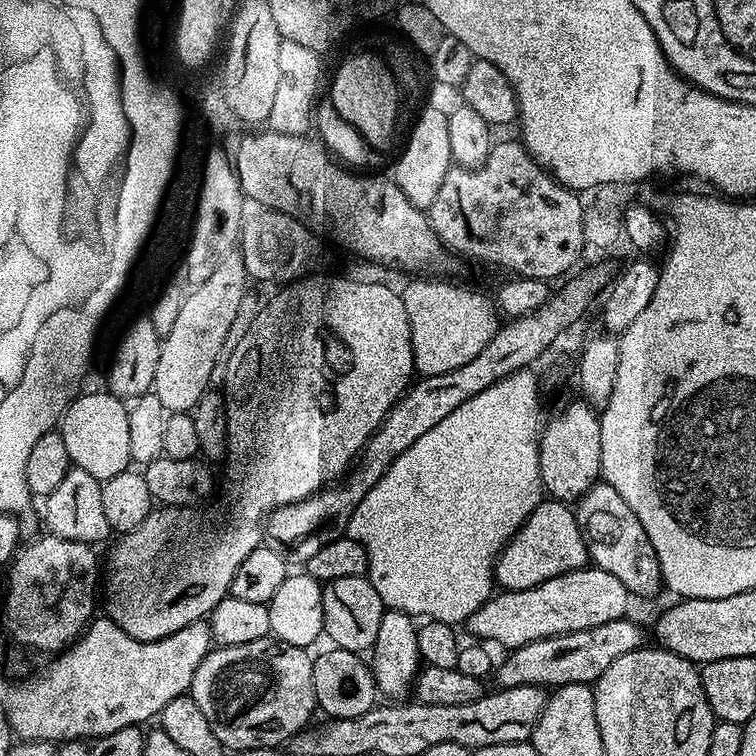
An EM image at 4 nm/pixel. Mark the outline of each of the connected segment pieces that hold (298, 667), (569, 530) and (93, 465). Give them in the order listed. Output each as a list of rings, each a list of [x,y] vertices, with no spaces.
[[[275,638],[246,642],[242,646],[229,648],[216,646],[206,658],[202,658],[202,666],[194,670],[190,695],[194,702],[198,702],[198,710],[206,714],[210,730],[218,734],[218,742],[222,742],[222,746],[229,753],[239,754],[242,750],[259,748],[280,748],[287,745],[293,736],[309,727],[308,719],[314,714],[317,715],[312,661],[309,649],[290,646]]]
[[[545,498],[501,552],[496,561],[494,580],[501,589],[510,592],[530,590],[550,578],[585,567],[589,560],[588,547],[584,544],[584,533],[576,521],[575,511],[565,501]]]
[[[107,390],[77,395],[61,416],[58,430],[62,434],[62,442],[66,442],[66,451],[73,465],[94,474],[94,478],[103,482],[114,478],[114,474],[129,471],[133,463],[130,425],[126,419],[126,403],[120,397]]]

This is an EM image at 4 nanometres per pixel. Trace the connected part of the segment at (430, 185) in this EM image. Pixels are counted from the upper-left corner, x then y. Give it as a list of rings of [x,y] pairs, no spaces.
[[[428,108],[417,118],[408,136],[408,145],[396,164],[395,182],[415,208],[428,210],[438,198],[446,176],[453,167],[448,112],[445,109]]]

